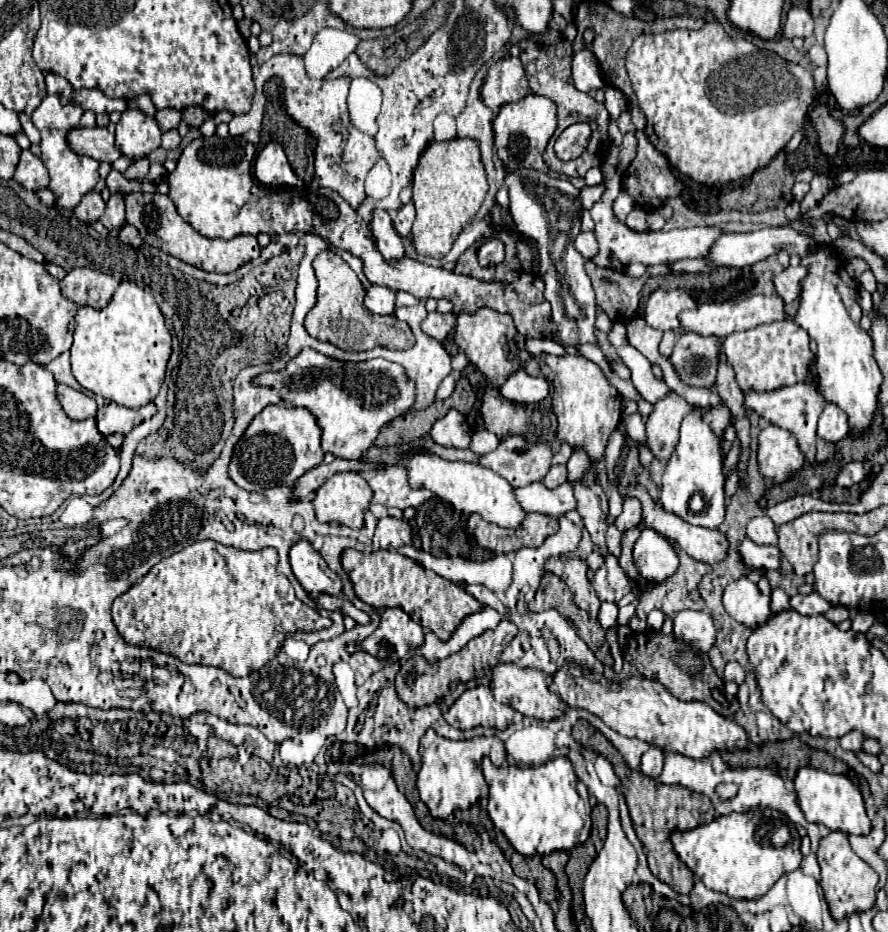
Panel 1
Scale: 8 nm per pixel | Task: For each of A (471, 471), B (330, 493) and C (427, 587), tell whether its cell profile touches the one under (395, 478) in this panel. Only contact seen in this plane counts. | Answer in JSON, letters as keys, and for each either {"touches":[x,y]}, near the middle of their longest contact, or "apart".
{"A":{"touches":[409,483]},"B":{"touches":[368,487]},"C":"apart"}

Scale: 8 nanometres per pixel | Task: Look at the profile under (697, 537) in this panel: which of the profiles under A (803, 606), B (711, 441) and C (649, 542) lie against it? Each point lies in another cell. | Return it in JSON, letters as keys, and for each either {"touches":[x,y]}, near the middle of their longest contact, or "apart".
{"A":"apart","B":{"touches":[683,519]},"C":{"touches":[659,533]}}

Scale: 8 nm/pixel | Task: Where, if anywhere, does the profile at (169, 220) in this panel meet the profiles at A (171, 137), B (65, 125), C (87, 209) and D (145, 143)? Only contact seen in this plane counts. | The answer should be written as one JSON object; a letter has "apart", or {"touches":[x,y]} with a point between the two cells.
{"A":"apart","B":"apart","C":"apart","D":"apart"}

